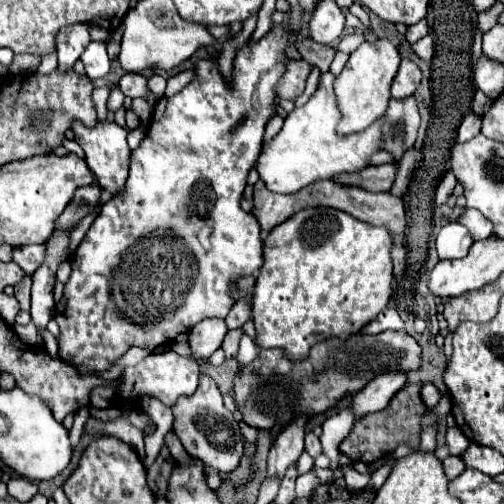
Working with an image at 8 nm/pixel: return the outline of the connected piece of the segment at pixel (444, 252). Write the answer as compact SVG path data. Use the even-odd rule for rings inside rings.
M448 223L436 237L436 249L440 259L460 259L466 257L474 239L470 231L460 223Z

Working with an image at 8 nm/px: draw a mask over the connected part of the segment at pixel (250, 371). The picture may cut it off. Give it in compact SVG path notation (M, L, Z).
M384 331L378 335L354 333L346 341L334 337L334 339L316 343L310 349L310 355L300 361L290 361L282 349L260 349L258 357L236 373L232 395L234 395L236 409L240 411L242 423L256 429L284 429L290 423L294 423L294 419L300 415L314 417L332 409L346 393L350 395L358 393L358 389L364 389L380 373L394 371L394 369L402 369L410 373L410 371L416 371L418 365L420 365L420 345L406 331Z

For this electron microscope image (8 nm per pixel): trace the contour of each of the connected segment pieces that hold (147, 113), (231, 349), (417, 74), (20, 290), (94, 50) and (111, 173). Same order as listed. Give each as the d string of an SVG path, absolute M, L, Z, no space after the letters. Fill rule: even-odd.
M132 99L132 111L140 117L140 121L150 121L152 107L144 99Z
M238 327L238 329L232 329L226 333L224 337L224 343L222 343L222 349L226 351L226 357L234 357L238 353L238 343L240 343L240 337L244 335L244 329Z
M402 59L400 69L392 81L392 97L400 99L400 97L414 95L414 91L420 85L420 77L422 77L420 67L410 59Z
M26 277L22 283L14 285L14 297L18 299L22 311L28 311L30 309L30 285L32 285L32 279L30 277Z
M90 41L86 51L82 53L80 61L84 63L86 75L90 79L98 79L104 77L110 69L110 59L108 59L108 51L106 51L106 43L104 41Z
M78 119L72 121L72 131L74 131L74 141L86 153L86 163L88 163L90 171L94 171L98 185L102 189L108 189L114 195L118 195L124 189L126 177L128 177L128 155L130 155L130 149L126 143L128 131L124 127L120 127L118 123L108 123L108 121L98 121L94 127L86 127Z

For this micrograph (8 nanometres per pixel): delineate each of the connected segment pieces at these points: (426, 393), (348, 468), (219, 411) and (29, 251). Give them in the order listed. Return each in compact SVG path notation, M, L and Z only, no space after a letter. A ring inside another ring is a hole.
M422 383L422 389L420 389L420 395L424 399L424 403L428 407L434 407L440 399L440 391L436 389L436 385L430 385L430 383Z
M342 465L340 469L344 473L344 479L346 479L346 485L348 485L350 491L362 491L368 485L368 481L370 481L370 475L358 473L352 465Z
M200 375L200 385L192 397L186 397L186 401L178 401L174 411L174 433L182 441L184 449L200 459L204 465L220 471L220 473L232 473L240 467L240 461L244 457L244 441L240 433L238 421L234 421L234 415L224 407L222 393L218 391L216 383L208 375Z
M20 245L12 249L12 261L32 275L44 261L44 245Z

